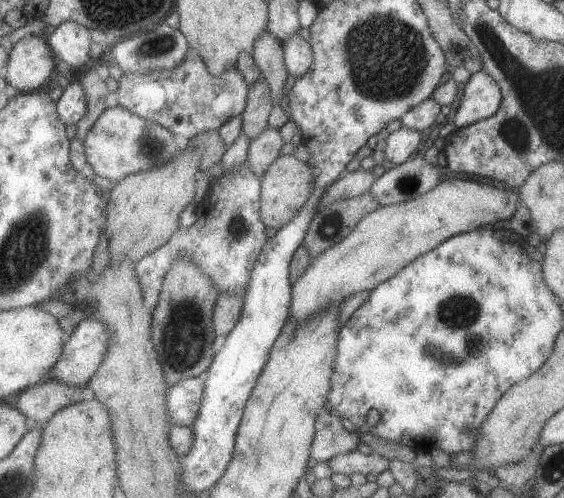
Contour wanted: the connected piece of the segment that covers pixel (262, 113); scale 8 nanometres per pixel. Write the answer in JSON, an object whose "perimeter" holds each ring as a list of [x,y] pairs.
{"perimeter":[[[265,78],[259,79],[255,87],[253,85],[249,87],[247,107],[242,113],[242,128],[250,141],[257,139],[269,127],[267,121],[274,105],[269,83]]]}

